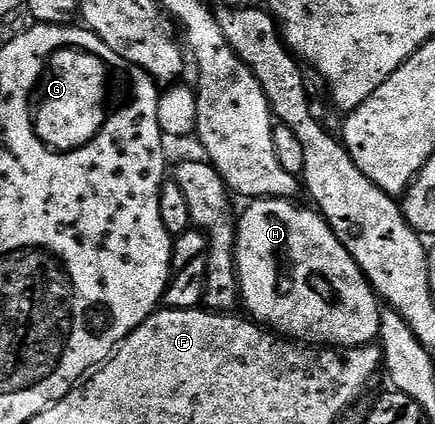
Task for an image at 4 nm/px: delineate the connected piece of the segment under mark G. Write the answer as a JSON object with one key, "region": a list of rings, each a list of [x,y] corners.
{"region":[[[68,42],[53,46],[49,53],[41,57],[40,69],[37,70],[31,92],[26,97],[26,112],[33,119],[35,135],[44,145],[56,147],[61,151],[92,144],[95,137],[104,133],[104,129],[107,128],[111,112],[109,96],[113,93],[113,77],[115,77],[115,71],[110,59],[102,56],[102,52],[94,52],[91,46]]]}

